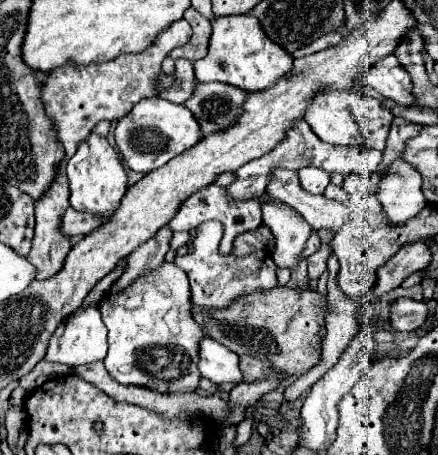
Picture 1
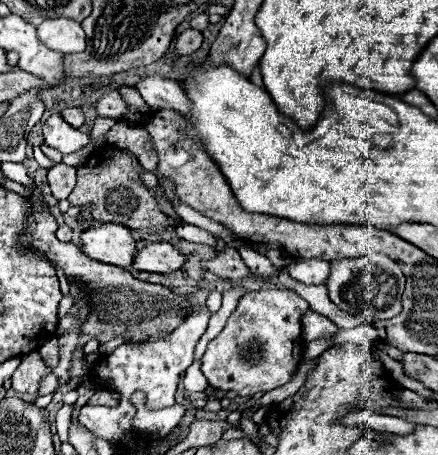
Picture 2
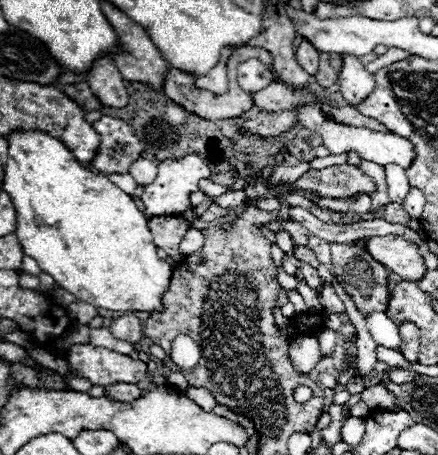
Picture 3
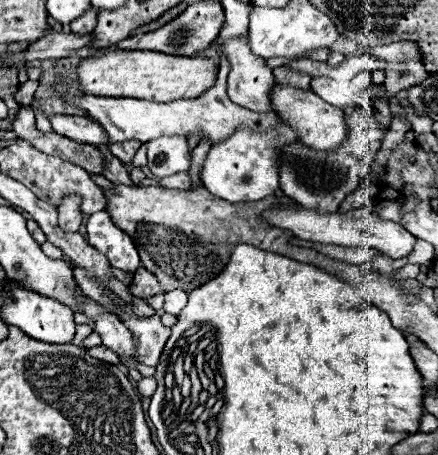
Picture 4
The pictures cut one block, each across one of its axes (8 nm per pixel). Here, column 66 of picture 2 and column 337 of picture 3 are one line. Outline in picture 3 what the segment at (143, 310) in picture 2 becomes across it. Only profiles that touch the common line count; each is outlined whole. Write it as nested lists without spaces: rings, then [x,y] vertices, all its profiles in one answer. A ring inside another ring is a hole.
[[[330,244],[330,252],[332,252],[332,272],[336,274],[336,278],[342,284],[344,292],[350,296],[350,300],[356,304],[356,308],[360,310],[360,314],[364,318],[368,318],[372,312],[386,312],[388,308],[388,300],[390,300],[390,292],[388,292],[388,270],[376,262],[366,248],[362,246],[352,246],[352,244]]]

